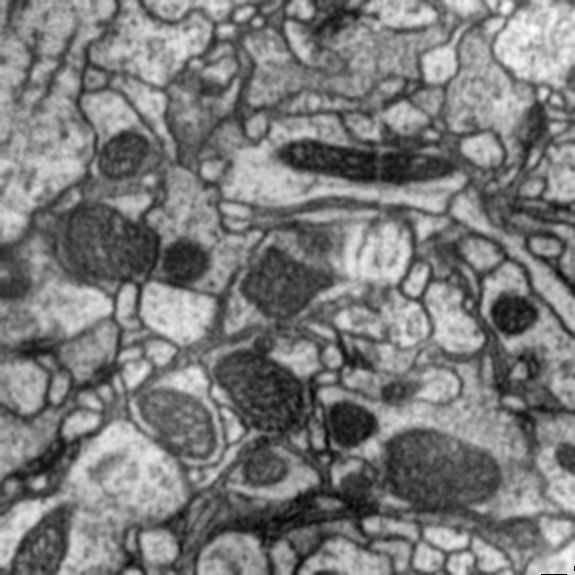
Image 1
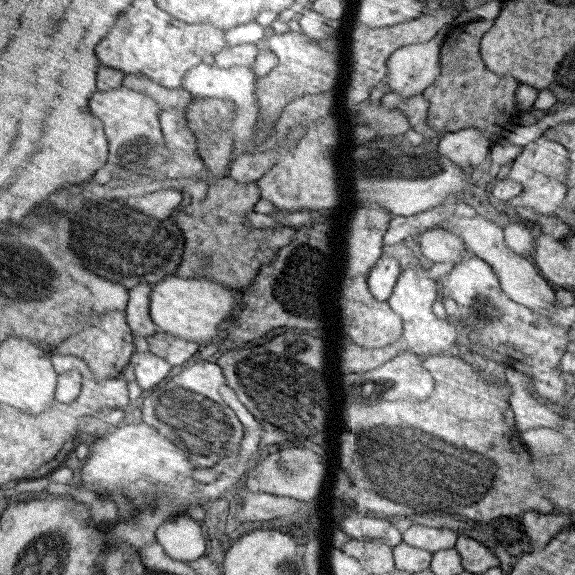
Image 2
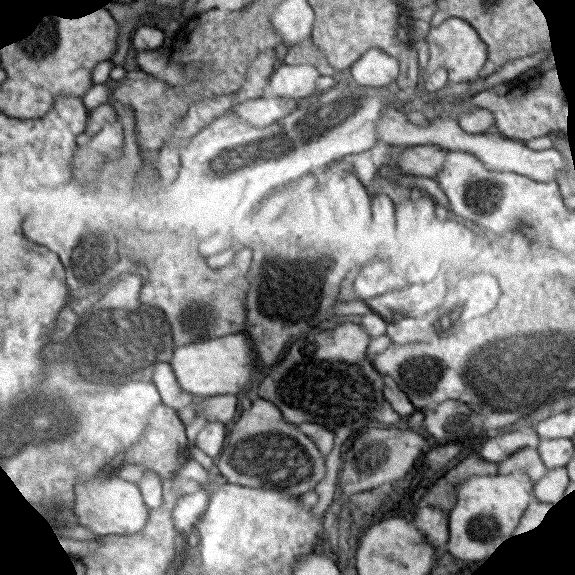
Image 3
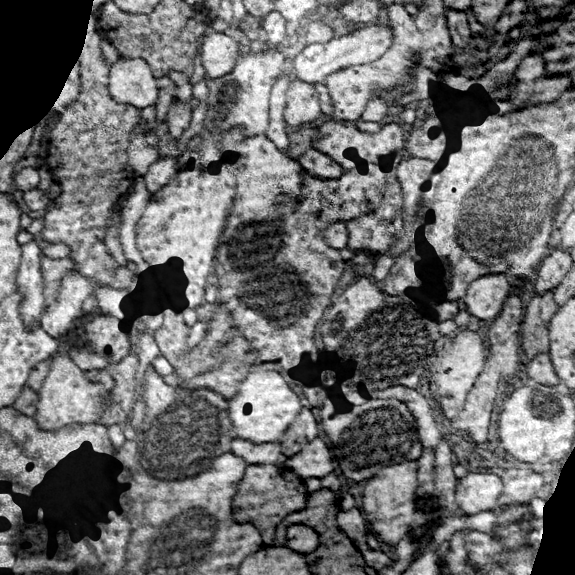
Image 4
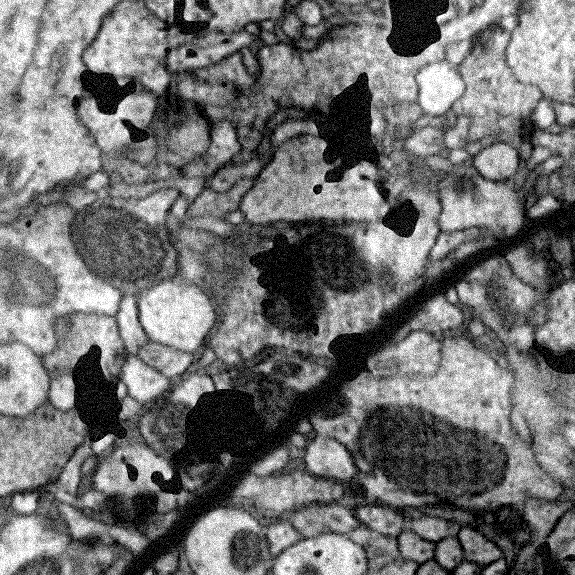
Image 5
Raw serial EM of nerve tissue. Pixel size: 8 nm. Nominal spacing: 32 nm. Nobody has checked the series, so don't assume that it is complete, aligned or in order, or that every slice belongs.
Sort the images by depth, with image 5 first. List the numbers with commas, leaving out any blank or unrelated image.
5, 4, 2, 3, 1

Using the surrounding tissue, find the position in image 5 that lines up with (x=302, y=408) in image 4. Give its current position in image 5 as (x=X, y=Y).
(x=189, y=355)

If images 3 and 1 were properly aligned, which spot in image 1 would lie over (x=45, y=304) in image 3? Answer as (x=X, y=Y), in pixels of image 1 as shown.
(x=61, y=173)

